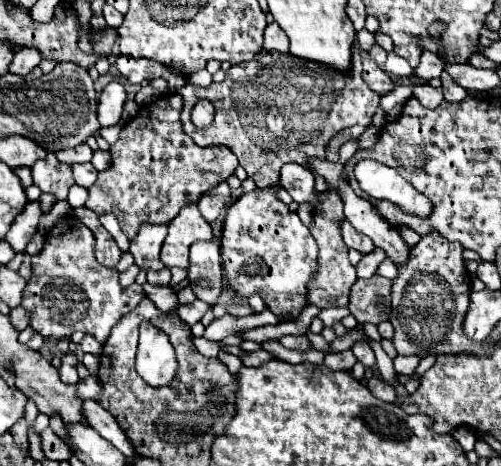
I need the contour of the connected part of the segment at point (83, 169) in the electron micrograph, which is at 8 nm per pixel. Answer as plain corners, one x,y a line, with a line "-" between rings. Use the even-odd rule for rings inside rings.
91,162
73,164
73,178
75,178
75,184
79,184
83,188
89,188
97,180
97,170
93,168

